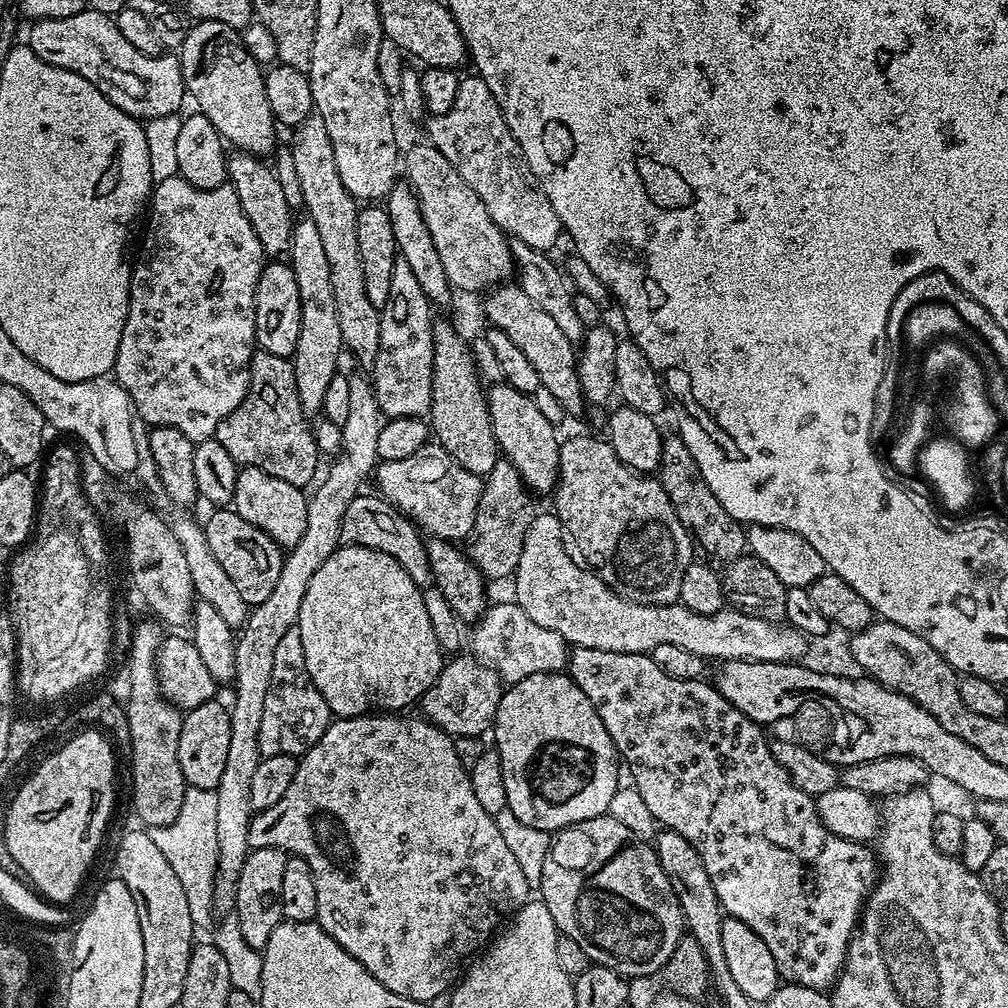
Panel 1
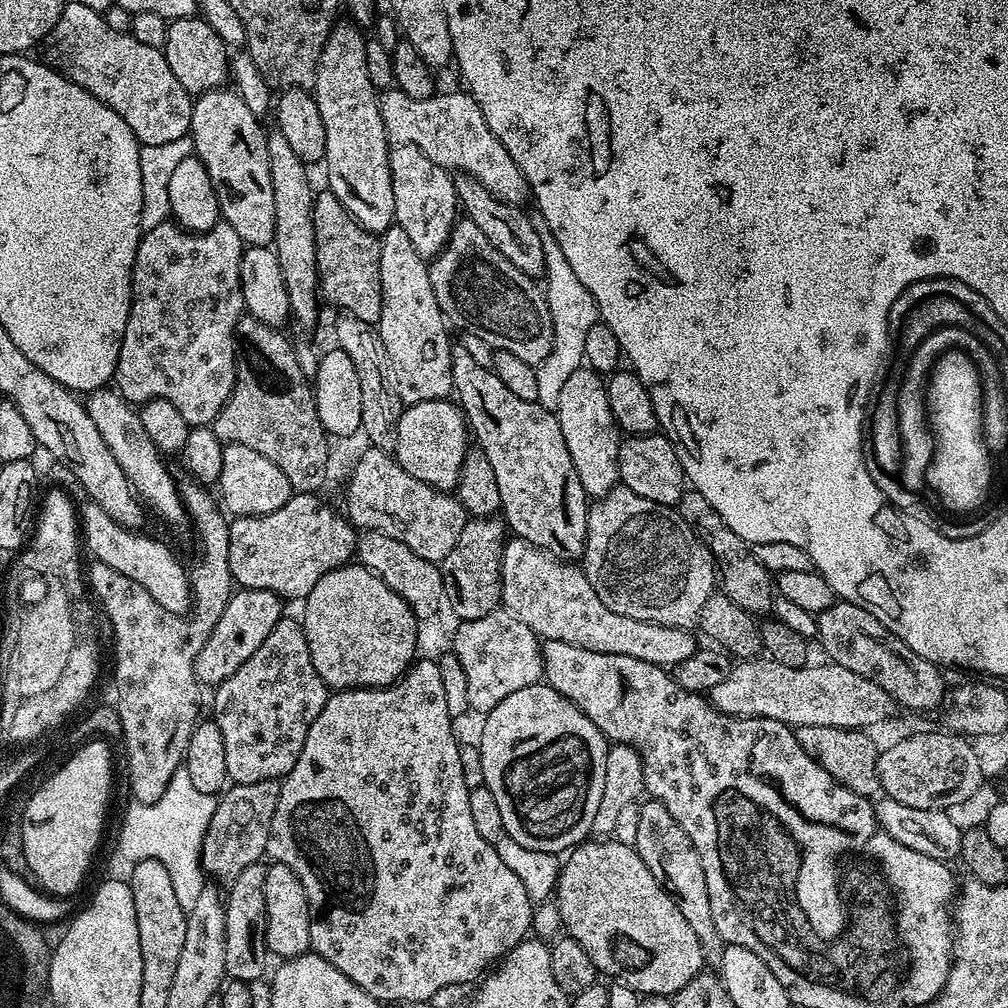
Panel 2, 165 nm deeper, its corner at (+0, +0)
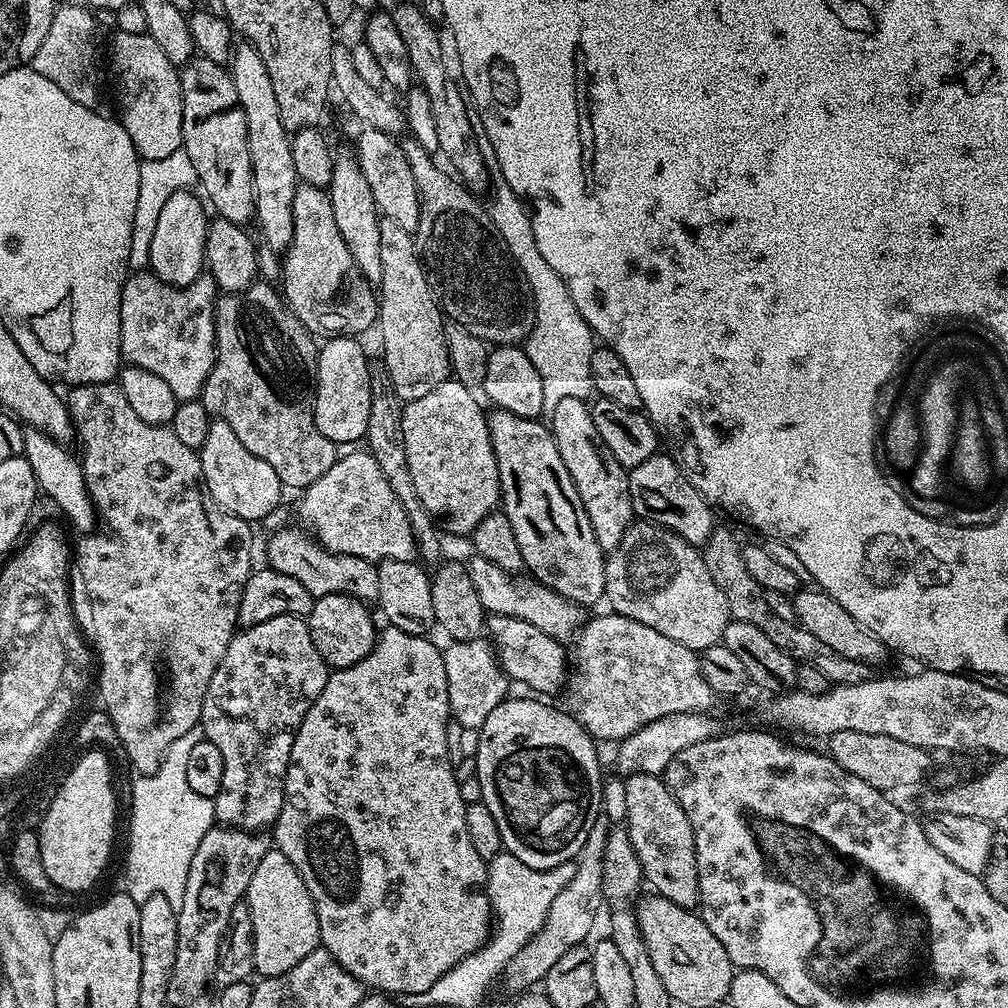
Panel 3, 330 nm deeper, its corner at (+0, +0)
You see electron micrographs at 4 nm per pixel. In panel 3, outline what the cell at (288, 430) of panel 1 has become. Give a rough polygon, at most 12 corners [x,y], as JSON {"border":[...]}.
{"border":[[273,285],[217,299],[198,399],[285,489],[338,458],[318,344]]}

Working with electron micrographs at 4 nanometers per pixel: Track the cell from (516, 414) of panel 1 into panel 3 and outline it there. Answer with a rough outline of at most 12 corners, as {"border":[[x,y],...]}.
{"border":[[487,417],[531,579],[601,603],[606,553],[551,427]]}

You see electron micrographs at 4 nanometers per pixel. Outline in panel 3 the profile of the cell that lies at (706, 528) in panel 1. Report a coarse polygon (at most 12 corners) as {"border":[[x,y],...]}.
{"border":[[713,527],[702,555],[731,619],[758,626],[793,660],[832,684],[869,679],[869,665],[834,654],[772,615],[742,562],[742,544]]}

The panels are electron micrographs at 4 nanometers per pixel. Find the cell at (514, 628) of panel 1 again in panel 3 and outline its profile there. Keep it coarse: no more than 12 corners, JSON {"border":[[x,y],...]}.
{"border":[[487,639],[443,649],[451,719],[479,730],[509,695]]}

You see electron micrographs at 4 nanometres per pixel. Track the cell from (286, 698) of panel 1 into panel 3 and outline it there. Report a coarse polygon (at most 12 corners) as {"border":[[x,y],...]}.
{"border":[[305,617],[233,635],[198,725],[216,819],[260,832],[330,669]]}

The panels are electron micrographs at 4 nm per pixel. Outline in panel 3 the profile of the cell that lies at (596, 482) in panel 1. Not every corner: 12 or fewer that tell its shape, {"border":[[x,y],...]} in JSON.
{"border":[[637,519],[604,600],[697,654],[730,619],[697,545]]}

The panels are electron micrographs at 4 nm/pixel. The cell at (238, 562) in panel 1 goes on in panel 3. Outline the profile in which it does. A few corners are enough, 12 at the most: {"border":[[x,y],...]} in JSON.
{"border":[[303,527],[268,540],[267,563],[314,598],[378,601],[366,558],[323,548]]}

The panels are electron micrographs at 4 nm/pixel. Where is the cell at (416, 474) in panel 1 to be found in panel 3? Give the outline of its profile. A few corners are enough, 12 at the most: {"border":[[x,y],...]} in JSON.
{"border":[[371,452],[303,489],[323,548],[416,560],[416,535]]}

